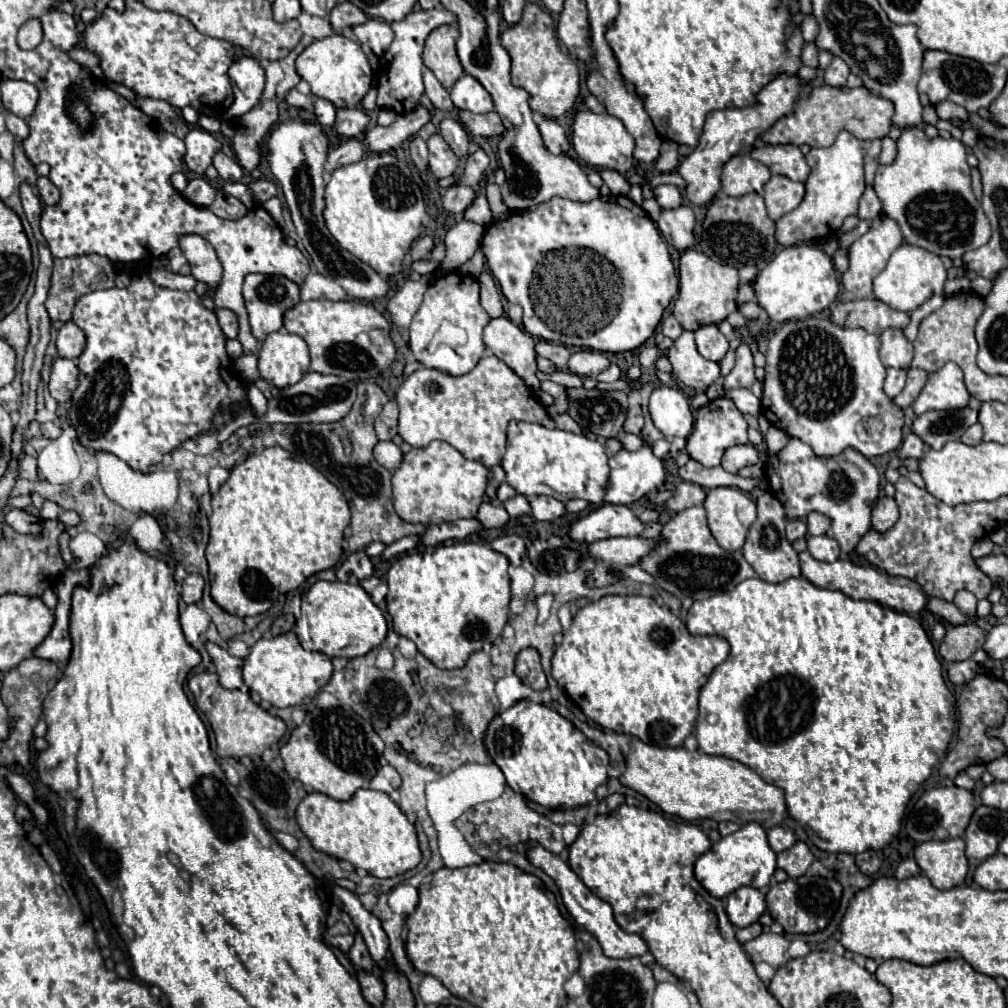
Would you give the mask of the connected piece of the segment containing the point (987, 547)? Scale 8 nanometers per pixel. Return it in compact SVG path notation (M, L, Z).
M984 537L984 539L980 539L980 541L974 543L972 557L978 559L978 557L984 557L984 555L990 555L992 553L992 547L994 547L994 543L990 541L990 537Z

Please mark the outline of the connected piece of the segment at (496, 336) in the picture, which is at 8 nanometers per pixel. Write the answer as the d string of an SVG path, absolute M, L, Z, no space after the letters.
M498 317L484 329L484 343L488 351L512 367L534 393L540 391L540 381L536 377L536 341L532 335L516 327L508 317Z

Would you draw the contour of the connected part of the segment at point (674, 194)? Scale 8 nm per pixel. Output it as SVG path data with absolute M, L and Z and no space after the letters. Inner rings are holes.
M658 185L654 187L654 197L662 209L676 209L682 205L682 193L676 185Z

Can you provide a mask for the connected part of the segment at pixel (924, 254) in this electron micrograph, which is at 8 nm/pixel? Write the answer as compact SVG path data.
M902 243L890 257L884 271L874 279L874 297L882 303L890 305L898 311L914 311L920 307L926 299L932 295L940 295L946 281L946 269L938 255L932 255L930 251L924 251L922 247Z

